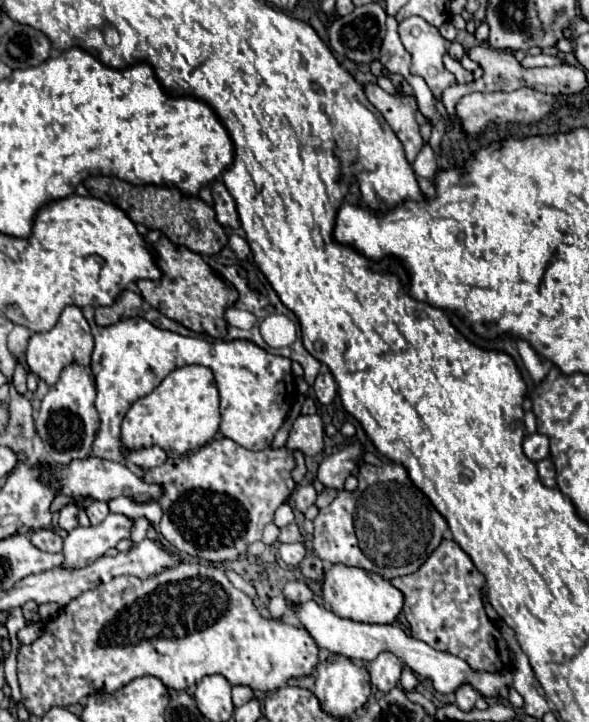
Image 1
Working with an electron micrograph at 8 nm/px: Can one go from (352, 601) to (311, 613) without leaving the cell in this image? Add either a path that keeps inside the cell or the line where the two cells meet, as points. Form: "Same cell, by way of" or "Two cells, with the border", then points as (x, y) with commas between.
Two cells, with the border (326, 606), (334, 613), (337, 613), (337, 616), (342, 616), (349, 620), (356, 620), (365, 624), (395, 624)

